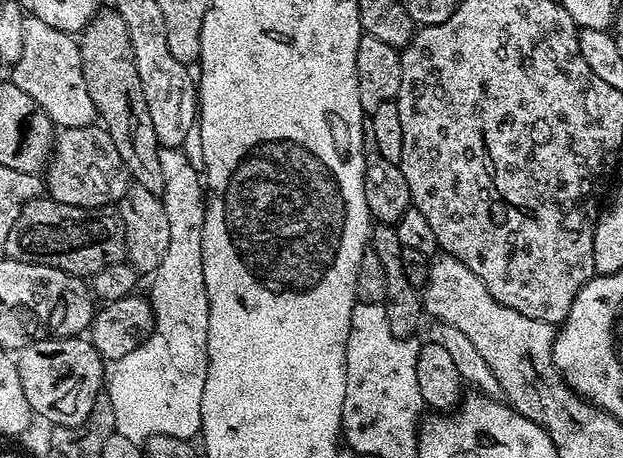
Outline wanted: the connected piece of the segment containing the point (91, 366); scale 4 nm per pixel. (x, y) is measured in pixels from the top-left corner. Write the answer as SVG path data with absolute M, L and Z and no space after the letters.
M49 337L29 343L18 355L20 380L33 412L57 427L81 427L106 383L105 360L84 337Z

